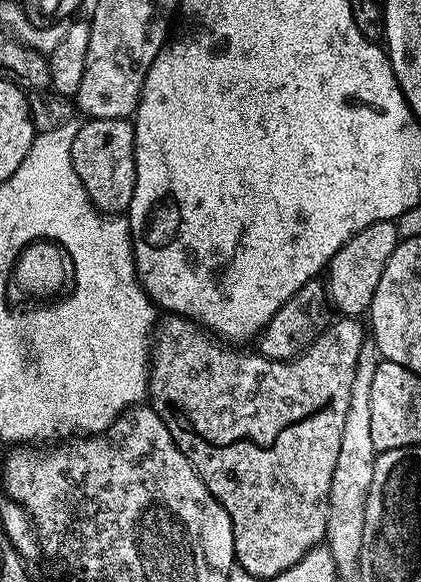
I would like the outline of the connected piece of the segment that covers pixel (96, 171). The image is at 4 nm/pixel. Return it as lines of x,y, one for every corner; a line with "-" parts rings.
86,119
78,127
75,142
71,142
71,162
83,190
94,205
106,214
121,214
126,211
135,190
135,146
133,125
128,119

